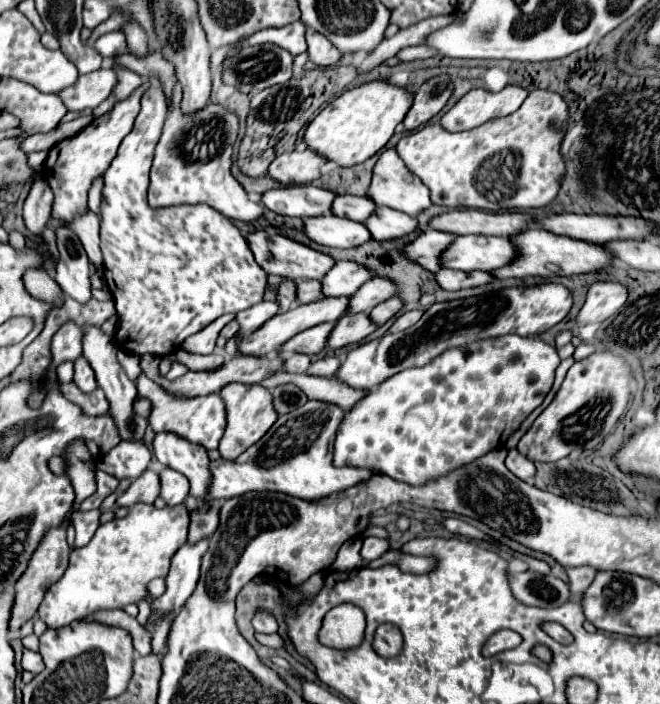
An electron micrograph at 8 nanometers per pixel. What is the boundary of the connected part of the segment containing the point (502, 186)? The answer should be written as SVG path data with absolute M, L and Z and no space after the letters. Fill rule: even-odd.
M534 90L528 94L526 102L520 110L484 122L478 128L466 132L446 132L440 124L424 126L398 142L398 154L406 162L412 174L416 174L432 194L432 202L446 208L476 208L488 212L502 210L520 210L520 208L542 208L550 204L558 190L560 180L564 176L564 160L560 156L560 142L566 132L568 106L560 94L548 90ZM550 122L558 122L560 130L550 128Z

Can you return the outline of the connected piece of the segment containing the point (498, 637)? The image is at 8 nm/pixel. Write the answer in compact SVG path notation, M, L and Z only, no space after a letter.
M500 630L500 632L496 632L496 634L490 636L490 640L484 644L482 654L484 654L486 658L492 658L492 656L496 656L496 654L500 654L500 652L506 652L506 650L516 648L518 644L520 644L520 636L518 636L516 632Z

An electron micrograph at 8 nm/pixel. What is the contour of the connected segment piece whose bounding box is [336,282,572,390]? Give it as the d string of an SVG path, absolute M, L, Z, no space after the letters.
M544 282L526 288L512 286L482 296L432 304L422 314L422 318L408 330L398 334L384 334L376 340L370 340L354 348L342 362L336 376L342 376L342 380L346 380L346 384L354 384L354 388L374 390L390 376L408 368L424 366L450 348L458 348L464 344L504 334L538 336L556 326L558 322L562 322L570 312L570 308L572 308L572 294L564 284L558 282Z

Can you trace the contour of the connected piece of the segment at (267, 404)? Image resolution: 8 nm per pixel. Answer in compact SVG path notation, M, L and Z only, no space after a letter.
M230 384L230 386L220 390L220 396L226 404L228 424L226 424L226 432L220 440L218 452L222 454L224 459L235 460L246 448L256 444L270 430L270 426L276 422L278 414L272 406L272 394L266 388L262 388L260 384L250 384L250 386Z

